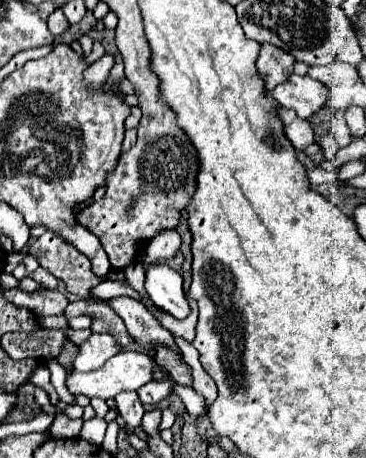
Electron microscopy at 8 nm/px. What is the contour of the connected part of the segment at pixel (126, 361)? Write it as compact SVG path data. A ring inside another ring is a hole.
M122 350L118 352L114 358L110 358L102 368L92 370L92 372L78 372L72 370L66 378L66 388L72 396L84 394L88 398L114 398L116 394L124 392L124 390L138 390L140 386L144 386L146 382L152 380L152 368L158 368L158 364L144 352L134 352L134 350Z

